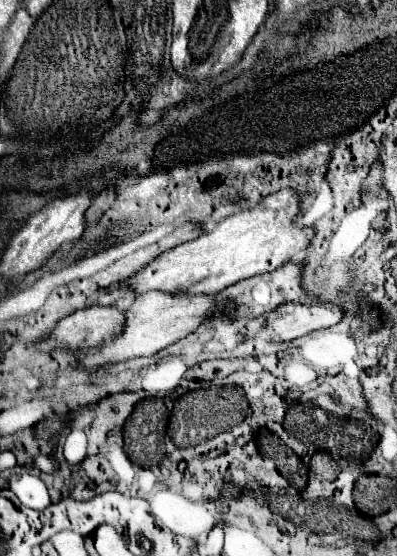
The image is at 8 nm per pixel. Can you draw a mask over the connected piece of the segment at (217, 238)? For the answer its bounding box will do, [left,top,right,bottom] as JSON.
[128,188,316,294]

